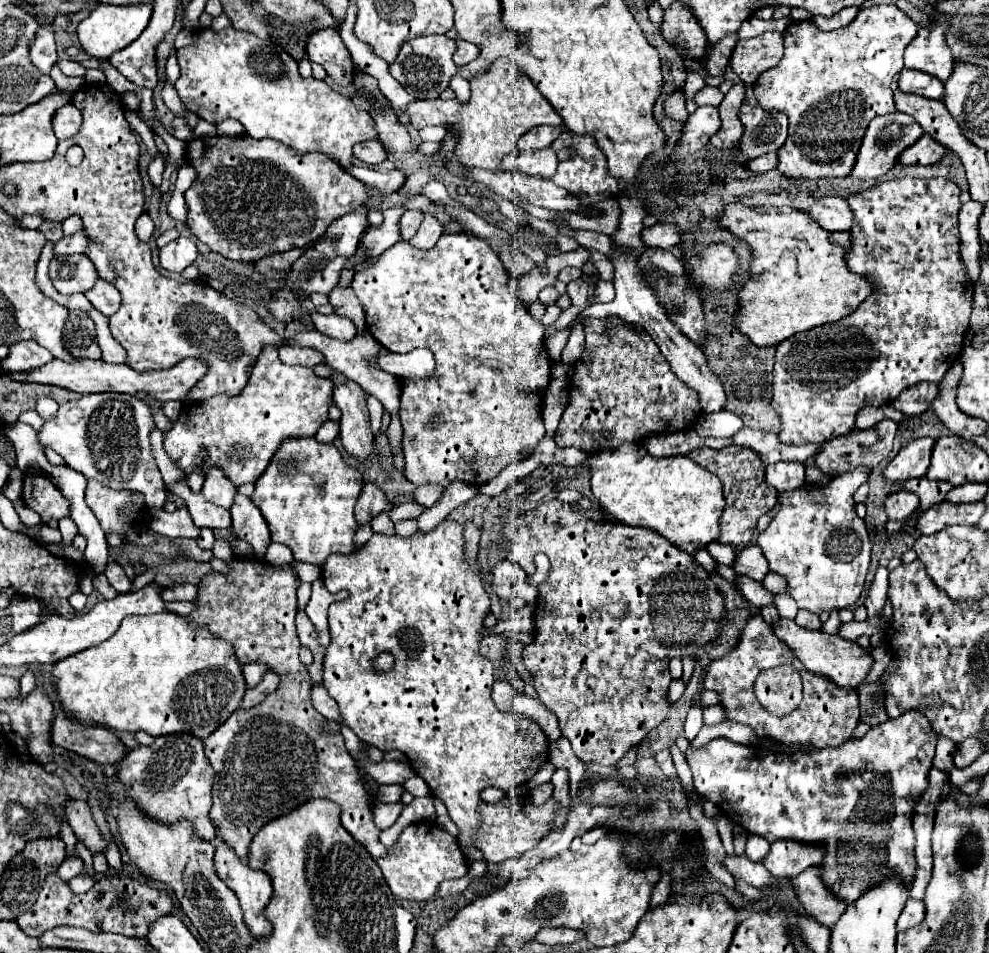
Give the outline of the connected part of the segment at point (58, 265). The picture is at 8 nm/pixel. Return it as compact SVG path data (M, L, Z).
M55 255L49 265L49 277L59 293L83 293L95 285L99 275L87 255Z

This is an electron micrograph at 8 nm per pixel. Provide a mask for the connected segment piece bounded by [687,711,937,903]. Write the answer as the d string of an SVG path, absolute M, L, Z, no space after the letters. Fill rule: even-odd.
M909 711L903 713L903 717L887 719L885 723L871 727L865 737L849 739L835 749L811 749L783 755L749 745L737 745L719 737L709 741L705 747L689 747L687 763L693 771L695 789L749 833L761 835L767 841L785 837L803 843L823 843L829 853L829 863L825 861L823 865L823 881L835 895L839 895L839 899L851 903L871 885L891 875L893 869L907 885L911 883L911 873L915 873L913 807L927 789L935 743L937 733L931 729L927 717L919 711Z

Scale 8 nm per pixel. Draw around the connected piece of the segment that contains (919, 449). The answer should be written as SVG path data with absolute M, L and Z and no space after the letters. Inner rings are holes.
M921 437L921 439L911 441L883 469L883 475L889 481L903 481L903 479L911 479L911 477L923 477L929 469L933 445L935 445L933 437Z

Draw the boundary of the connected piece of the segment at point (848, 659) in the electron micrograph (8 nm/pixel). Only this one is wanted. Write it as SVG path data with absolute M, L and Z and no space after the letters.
M779 619L775 625L775 635L785 641L793 653L801 659L801 663L819 675L829 677L831 681L835 681L839 687L859 687L859 683L869 675L869 671L873 669L873 653L861 645L857 645L855 641L847 641L839 635L827 635L823 631L809 631L809 629L801 629L795 625L795 621L789 619Z

